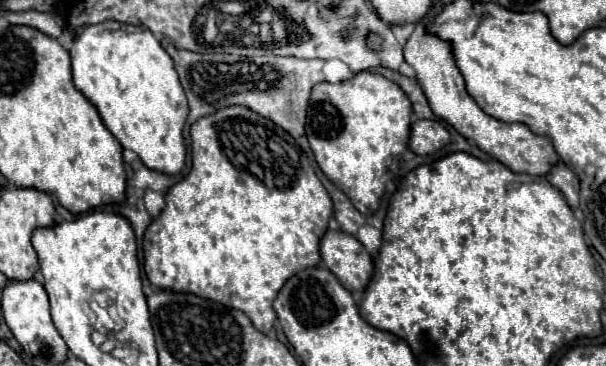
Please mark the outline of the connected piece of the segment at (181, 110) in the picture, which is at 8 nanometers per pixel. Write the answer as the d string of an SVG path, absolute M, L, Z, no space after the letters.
M118 21L88 25L84 33L74 39L70 57L76 89L98 109L106 129L120 141L120 145L134 151L148 169L166 175L182 173L182 169L186 167L186 143L182 137L182 129L188 117L188 101L184 97L180 79L176 77L172 57L168 57L152 31Z

